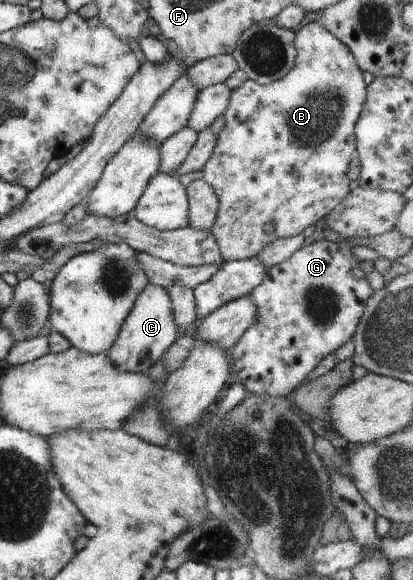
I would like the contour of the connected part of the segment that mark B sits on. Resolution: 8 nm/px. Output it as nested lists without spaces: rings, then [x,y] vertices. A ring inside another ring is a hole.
[[[321,21],[311,22],[301,29],[294,31],[294,45],[296,49],[295,65],[287,75],[283,75],[279,81],[269,83],[269,85],[259,85],[255,81],[247,80],[241,84],[239,89],[231,92],[228,108],[225,110],[225,125],[217,136],[217,145],[210,154],[209,161],[203,166],[202,180],[213,188],[220,201],[219,211],[217,211],[217,219],[215,225],[211,229],[213,237],[219,246],[221,257],[224,261],[251,259],[261,253],[261,249],[268,243],[277,238],[295,237],[303,234],[303,231],[315,225],[319,220],[325,219],[349,195],[351,191],[350,179],[347,177],[347,170],[351,157],[356,153],[355,124],[363,111],[366,100],[366,85],[363,82],[363,73],[353,54],[346,45],[337,39],[333,33],[327,31]],[[267,223],[273,223],[274,231],[267,234],[264,226]]]

